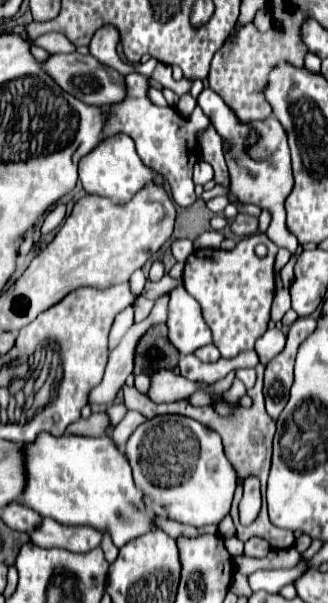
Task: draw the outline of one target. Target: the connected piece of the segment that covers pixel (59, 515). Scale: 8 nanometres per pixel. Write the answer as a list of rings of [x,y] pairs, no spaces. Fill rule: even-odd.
[[[40,433],[36,441],[26,443],[22,451],[26,455],[26,491],[20,501],[42,517],[52,517],[62,525],[108,529],[116,547],[154,529],[152,515],[134,507],[134,503],[142,499],[142,493],[134,487],[128,459],[116,449],[110,437],[54,437]]]

